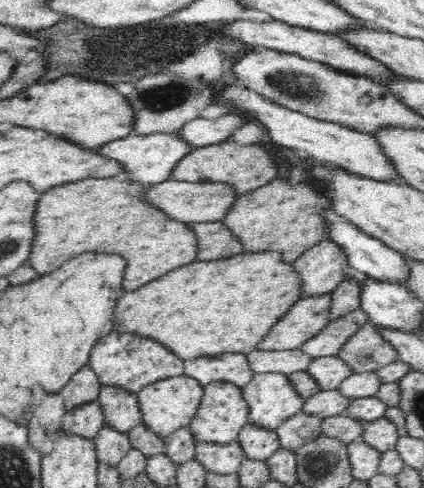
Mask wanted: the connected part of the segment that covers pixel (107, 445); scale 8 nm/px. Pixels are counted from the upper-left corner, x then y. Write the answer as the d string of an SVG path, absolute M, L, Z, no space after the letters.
M105 425L93 438L97 462L117 466L118 462L131 449L128 433L116 431Z

